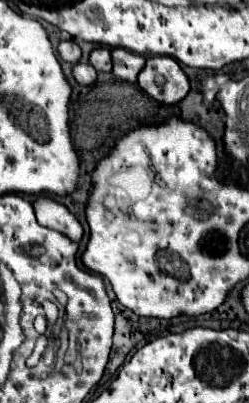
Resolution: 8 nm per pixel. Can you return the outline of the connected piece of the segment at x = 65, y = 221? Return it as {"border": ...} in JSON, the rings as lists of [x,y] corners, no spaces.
{"border":[[[41,195],[33,203],[33,209],[35,209],[39,225],[43,225],[47,229],[55,229],[55,231],[67,235],[71,241],[79,241],[83,237],[83,229],[81,229],[79,221],[75,219],[75,215],[71,215],[67,211],[65,205],[49,199],[47,195]]]}

